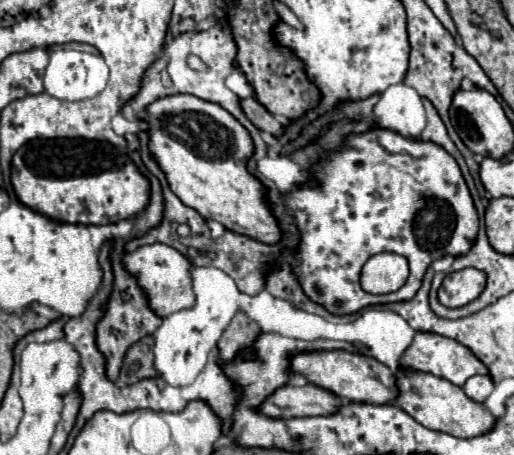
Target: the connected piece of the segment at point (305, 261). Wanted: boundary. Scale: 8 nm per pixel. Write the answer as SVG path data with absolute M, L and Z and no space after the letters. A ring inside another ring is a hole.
M370 128L366 132L346 136L338 154L340 156L334 156L332 160L320 160L310 166L308 180L292 186L284 194L284 206L294 216L300 232L298 246L292 252L292 272L296 274L304 294L336 316L354 314L372 304L412 300L412 296L420 290L432 260L438 260L444 254L460 256L468 252L478 234L478 214L456 160L434 142L412 140L388 128ZM380 252L400 254L410 264L406 284L386 296L366 294L360 288L360 268L370 256Z

